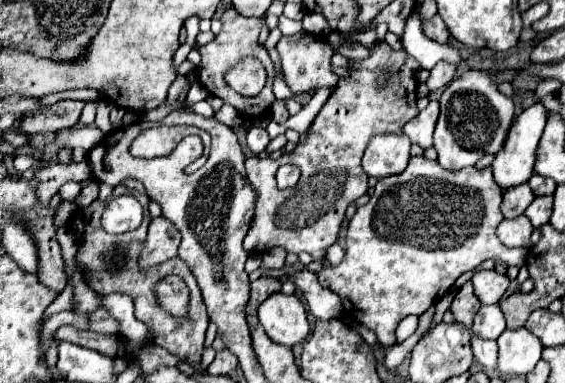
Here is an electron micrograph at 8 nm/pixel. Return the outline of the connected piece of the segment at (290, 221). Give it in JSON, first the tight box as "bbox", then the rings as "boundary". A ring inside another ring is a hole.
{"bbox":[243,43,423,261],"boundary":[[[383,43],[373,45],[367,59],[351,61],[347,69],[349,75],[339,79],[335,91],[315,117],[307,139],[299,143],[295,151],[283,153],[279,159],[251,157],[245,161],[247,179],[259,193],[255,217],[243,243],[245,251],[261,255],[273,247],[283,247],[291,253],[307,251],[315,261],[323,261],[325,249],[337,241],[347,205],[367,193],[367,175],[361,167],[361,157],[369,139],[377,133],[401,133],[403,125],[419,113],[415,105],[415,87],[421,69],[423,67],[415,59],[411,63],[407,51],[395,51]],[[379,71],[391,73],[383,89],[375,85]],[[285,163],[297,165],[301,169],[301,179],[295,187],[279,189],[275,171]]]}

